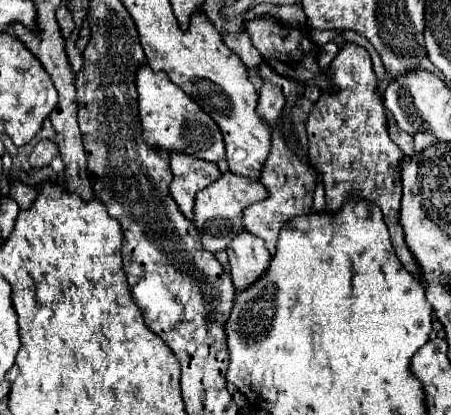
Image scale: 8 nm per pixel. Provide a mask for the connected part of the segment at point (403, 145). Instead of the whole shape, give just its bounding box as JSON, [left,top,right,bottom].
[389,125,413,157]

